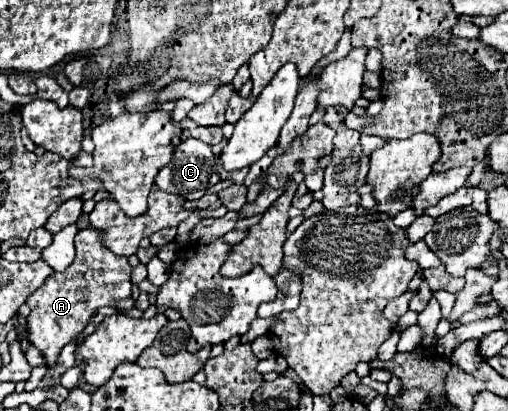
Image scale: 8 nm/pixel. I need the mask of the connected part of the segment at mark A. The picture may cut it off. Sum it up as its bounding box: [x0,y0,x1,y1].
[27,229,131,367]

